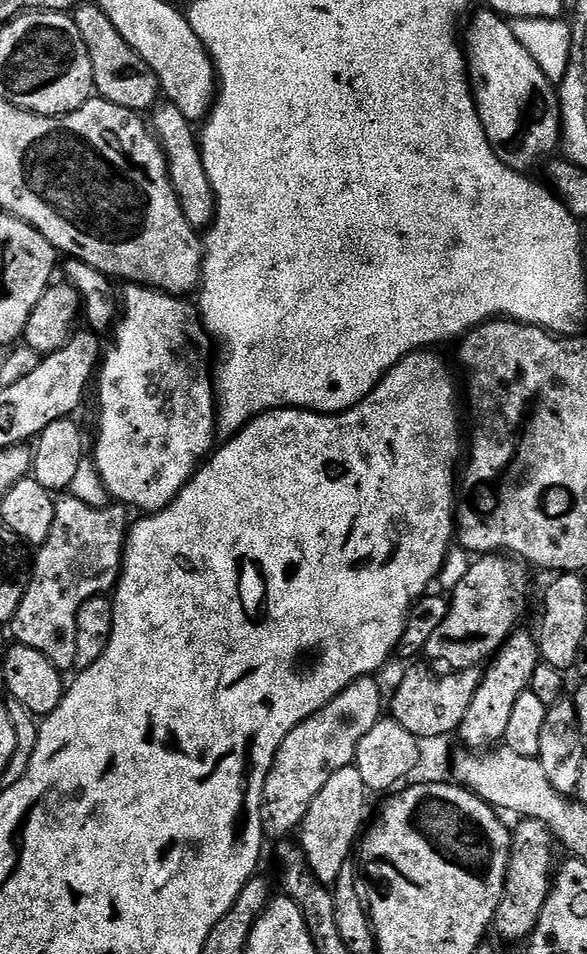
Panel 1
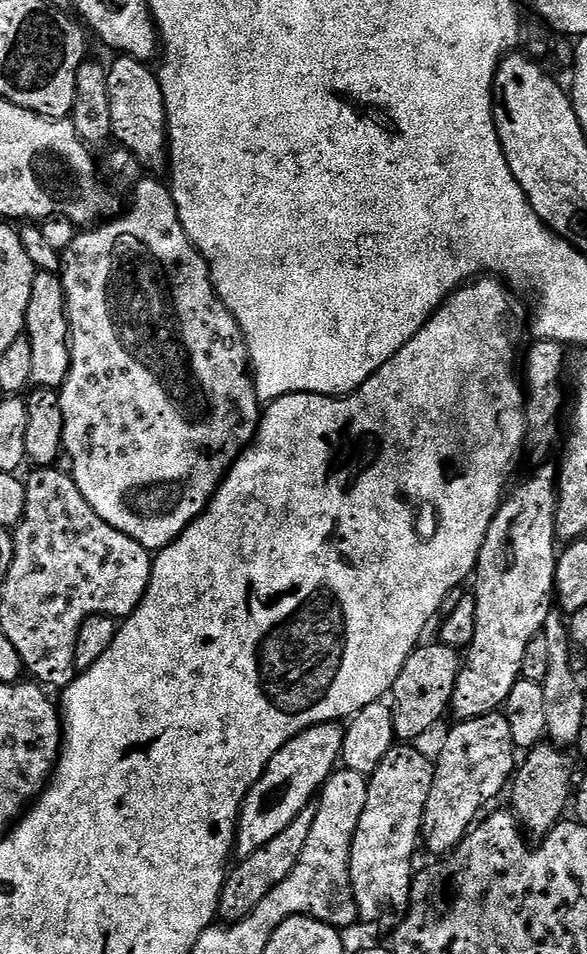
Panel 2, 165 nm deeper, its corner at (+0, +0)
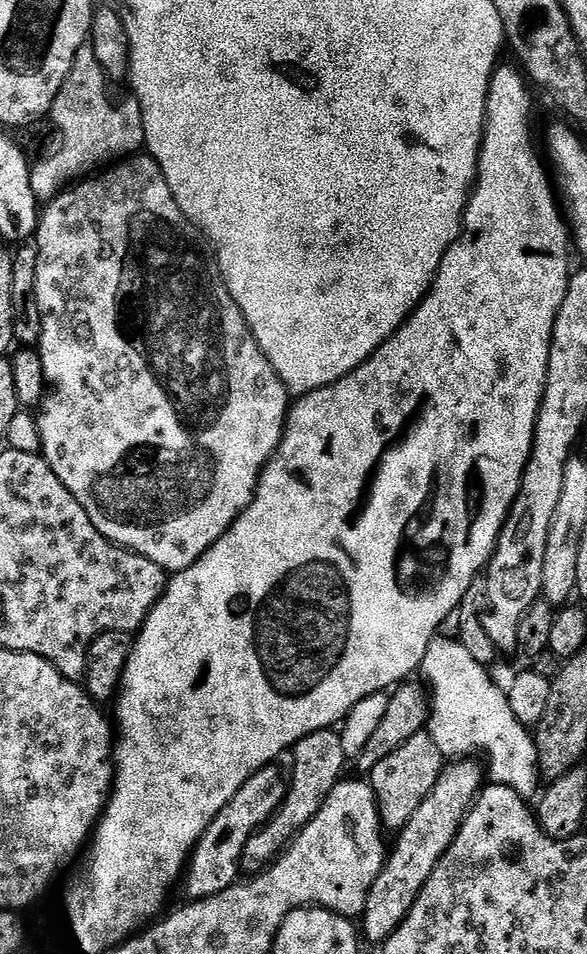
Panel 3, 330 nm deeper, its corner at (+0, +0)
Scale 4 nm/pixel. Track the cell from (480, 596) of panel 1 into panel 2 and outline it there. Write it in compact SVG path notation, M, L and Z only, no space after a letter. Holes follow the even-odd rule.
M439 642L426 644L419 645L412 652L390 693L394 730L400 742L416 742L419 736L426 735L443 718L444 712L446 716L462 667L462 656L457 649Z

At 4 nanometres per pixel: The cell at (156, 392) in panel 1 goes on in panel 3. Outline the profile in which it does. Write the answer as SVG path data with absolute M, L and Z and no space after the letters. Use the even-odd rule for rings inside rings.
M137 154L131 158L125 158L113 163L107 170L69 187L61 192L56 199L47 201L40 213L40 225L36 227L36 239L34 241L36 250L34 294L38 302L38 314L41 322L38 351L42 358L42 370L44 371L46 385L43 401L38 408L38 413L40 412L41 448L39 448L39 451L42 453L44 461L50 466L50 470L54 470L54 474L58 474L62 486L66 486L66 490L70 490L70 494L74 494L74 498L80 503L82 510L86 510L90 522L107 540L120 545L121 548L128 549L129 552L137 552L139 556L150 558L150 562L162 566L165 573L168 574L186 570L198 558L202 558L202 554L206 554L206 550L210 550L210 546L214 546L214 542L218 542L218 538L222 538L222 534L226 534L226 530L240 517L242 510L246 510L246 506L256 495L256 484L260 481L261 472L268 465L268 459L276 453L276 447L280 445L280 440L284 437L284 426L290 411L290 393L287 386L282 382L282 378L278 378L274 366L270 366L270 362L266 358L266 354L258 346L258 342L254 338L254 334L250 330L242 310L232 300L228 289L224 287L219 275L214 271L213 265L209 261L208 265L190 245L184 244L183 238L172 229L172 224L183 225L184 223L185 218L182 210L178 206L178 202L174 202L174 194L170 194L170 186L166 182L158 162L147 154Z

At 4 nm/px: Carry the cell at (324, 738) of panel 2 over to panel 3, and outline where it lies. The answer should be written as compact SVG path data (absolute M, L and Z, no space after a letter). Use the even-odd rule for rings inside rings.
M269 766L252 775L242 786L242 790L238 790L232 801L210 822L210 826L196 843L196 849L192 851L182 877L182 888L184 884L189 901L205 900L214 894L222 894L222 890L237 883L239 876L236 875L241 875L242 872L240 860L246 842L276 815L276 809L284 800L286 788L283 783L276 781L274 769L275 767Z

